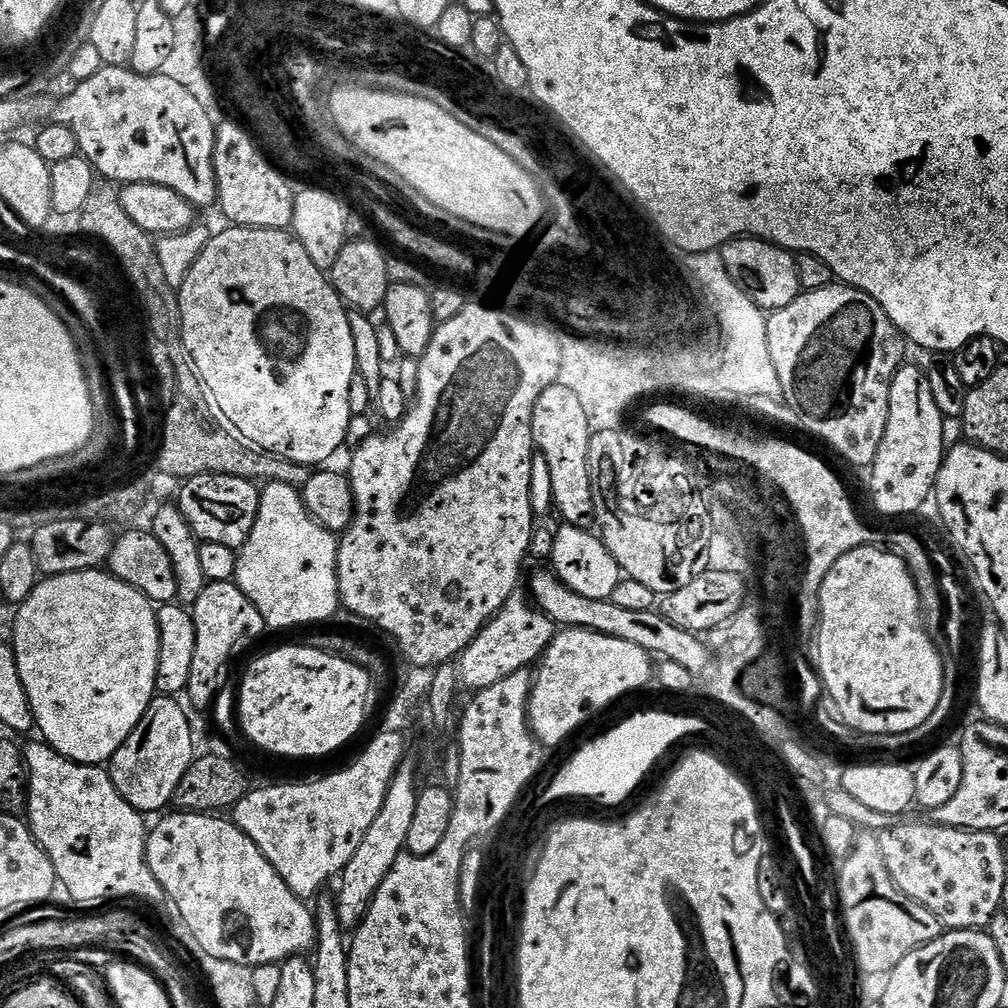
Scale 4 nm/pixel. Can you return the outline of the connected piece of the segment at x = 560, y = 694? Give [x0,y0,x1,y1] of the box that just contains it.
[528,628,654,749]

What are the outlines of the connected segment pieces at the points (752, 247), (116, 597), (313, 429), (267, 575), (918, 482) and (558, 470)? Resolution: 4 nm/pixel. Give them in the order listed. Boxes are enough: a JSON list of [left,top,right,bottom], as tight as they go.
[[724,238,802,314],[10,570,160,765],[178,227,358,466],[235,485,342,629],[870,362,946,516],[532,382,593,526]]

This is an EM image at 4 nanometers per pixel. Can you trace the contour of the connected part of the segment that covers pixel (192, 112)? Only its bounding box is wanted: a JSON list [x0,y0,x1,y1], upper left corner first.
[54,66,217,210]

